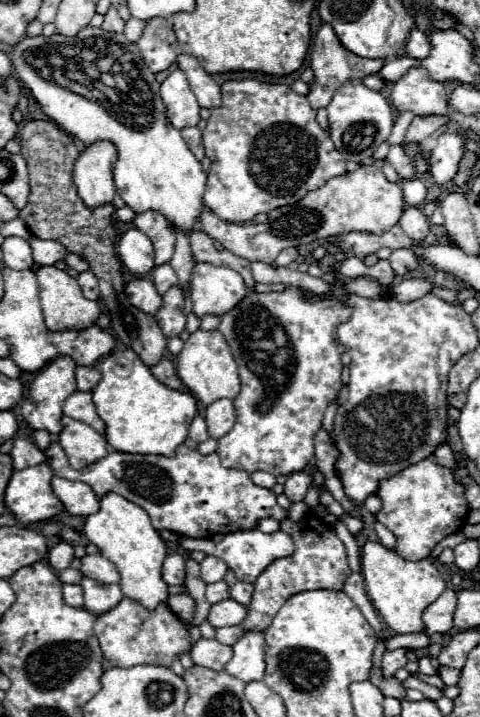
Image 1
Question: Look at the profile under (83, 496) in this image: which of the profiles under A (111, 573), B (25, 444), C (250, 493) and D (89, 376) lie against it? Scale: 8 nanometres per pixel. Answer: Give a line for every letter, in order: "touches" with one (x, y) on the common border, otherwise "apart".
A: apart
B: apart
C: touches (79, 481)
D: apart

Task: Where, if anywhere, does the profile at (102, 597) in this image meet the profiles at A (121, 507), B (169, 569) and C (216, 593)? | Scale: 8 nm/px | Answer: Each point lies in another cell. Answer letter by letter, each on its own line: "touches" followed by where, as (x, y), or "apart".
A: touches (121, 589)
B: apart
C: apart

